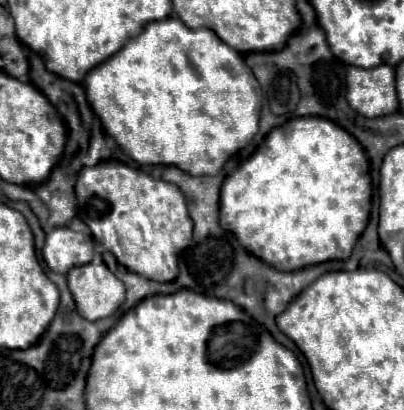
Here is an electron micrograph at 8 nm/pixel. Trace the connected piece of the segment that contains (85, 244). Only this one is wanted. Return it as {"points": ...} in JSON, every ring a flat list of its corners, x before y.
{"points":[[55,228,47,234,41,254,53,272,65,274,93,260,93,238,71,228]]}

